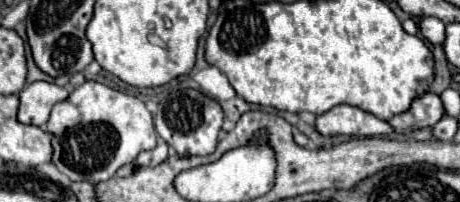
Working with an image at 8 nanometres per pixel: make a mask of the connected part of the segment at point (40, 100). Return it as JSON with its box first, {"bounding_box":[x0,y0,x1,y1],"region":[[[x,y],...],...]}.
{"bounding_box":[19,82,69,126],"region":[[[33,82],[21,92],[21,104],[19,104],[19,122],[23,124],[35,124],[43,126],[49,120],[51,108],[69,98],[69,90],[55,86],[51,82]]]}

